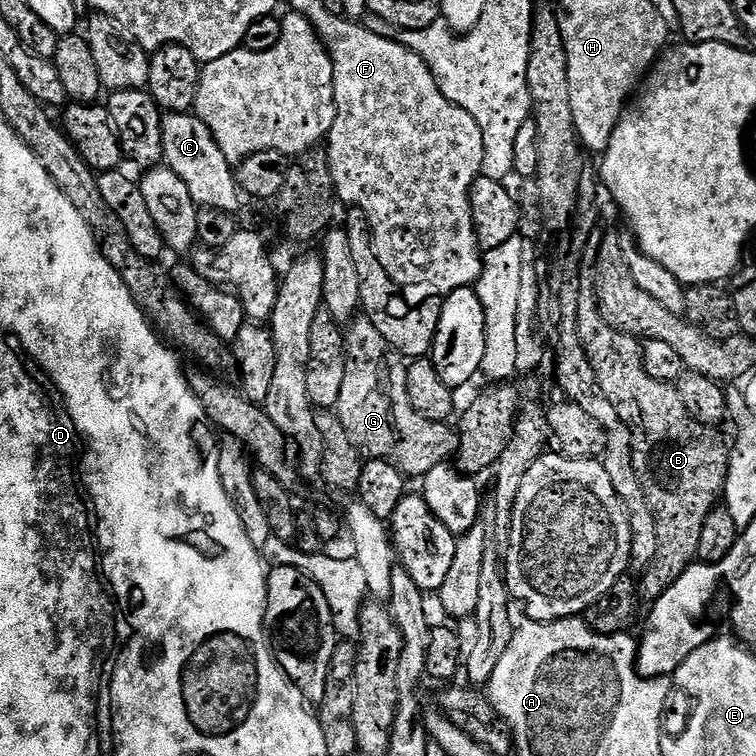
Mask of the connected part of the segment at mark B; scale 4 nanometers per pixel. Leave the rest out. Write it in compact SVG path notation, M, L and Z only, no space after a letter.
M581 283L576 332L582 338L590 366L594 366L594 374L598 374L598 386L602 386L602 394L614 402L618 418L630 430L634 470L638 474L638 482L642 482L646 502L650 502L650 510L654 510L654 523L658 526L658 554L654 554L654 562L650 562L648 569L639 577L638 592L645 601L655 602L659 596L666 594L666 590L670 590L670 586L674 586L674 582L678 582L678 578L682 578L682 574L696 560L702 526L706 526L706 518L718 507L724 495L730 444L720 437L719 427L690 418L690 410L682 406L682 398L678 398L675 384L658 382L646 374L641 341L635 336L614 330L614 326L606 326L600 313L600 303L596 301L595 283Z

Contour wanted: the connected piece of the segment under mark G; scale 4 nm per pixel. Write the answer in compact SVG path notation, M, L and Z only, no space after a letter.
M357 315L351 321L350 327L344 337L344 344L348 348L348 373L342 381L342 394L338 394L338 402L334 409L350 438L368 460L390 462L408 478L423 478L427 472L434 470L434 466L449 463L456 456L460 444L457 429L444 422L425 422L422 414L418 414L418 410L410 406L408 364L405 357L395 352L390 342L386 342L386 338L382 338L382 334L374 330L374 322L370 322L367 316Z

